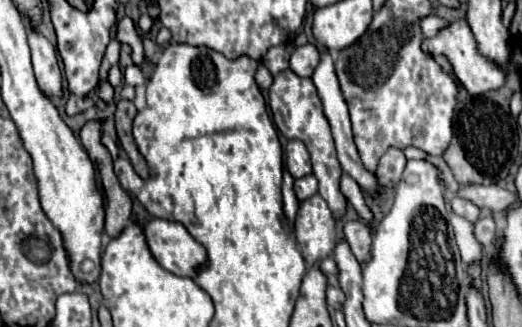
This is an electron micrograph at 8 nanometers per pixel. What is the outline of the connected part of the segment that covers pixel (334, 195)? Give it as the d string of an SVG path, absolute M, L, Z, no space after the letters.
M285 69L283 73L277 73L273 79L273 85L269 87L269 107L273 113L273 121L277 129L287 139L299 139L307 145L311 153L313 163L313 175L319 181L319 195L331 205L331 211L335 217L343 217L345 213L345 197L339 189L339 161L335 157L335 143L331 141L331 129L327 125L327 119L323 117L323 107L319 105L319 95L315 93L315 85L311 79L295 75L291 69Z

